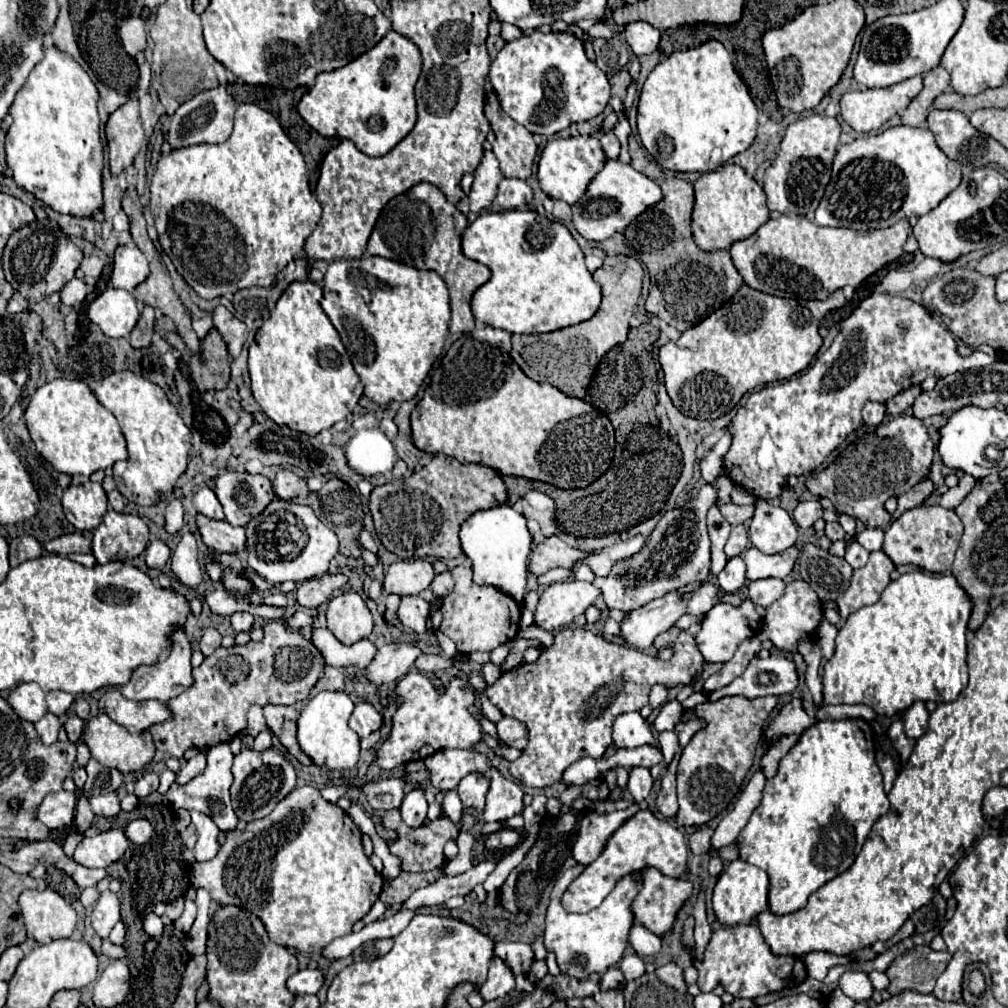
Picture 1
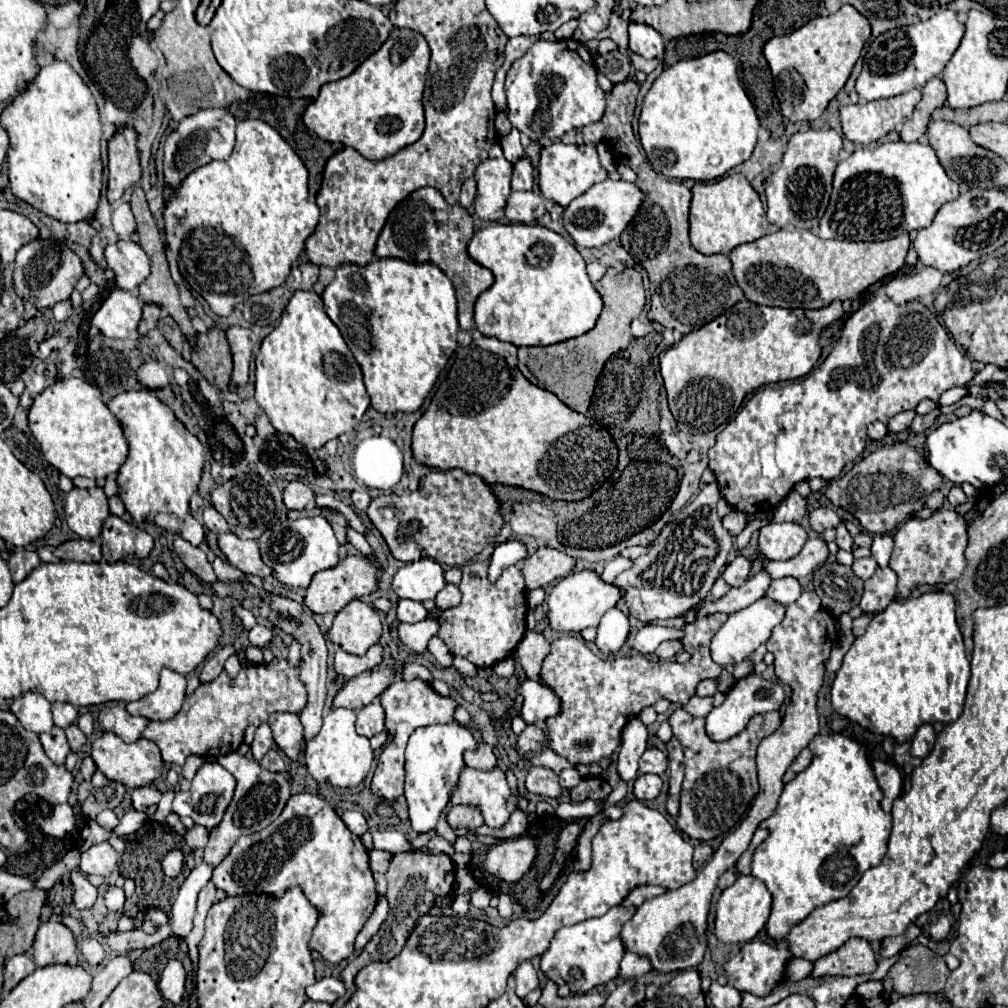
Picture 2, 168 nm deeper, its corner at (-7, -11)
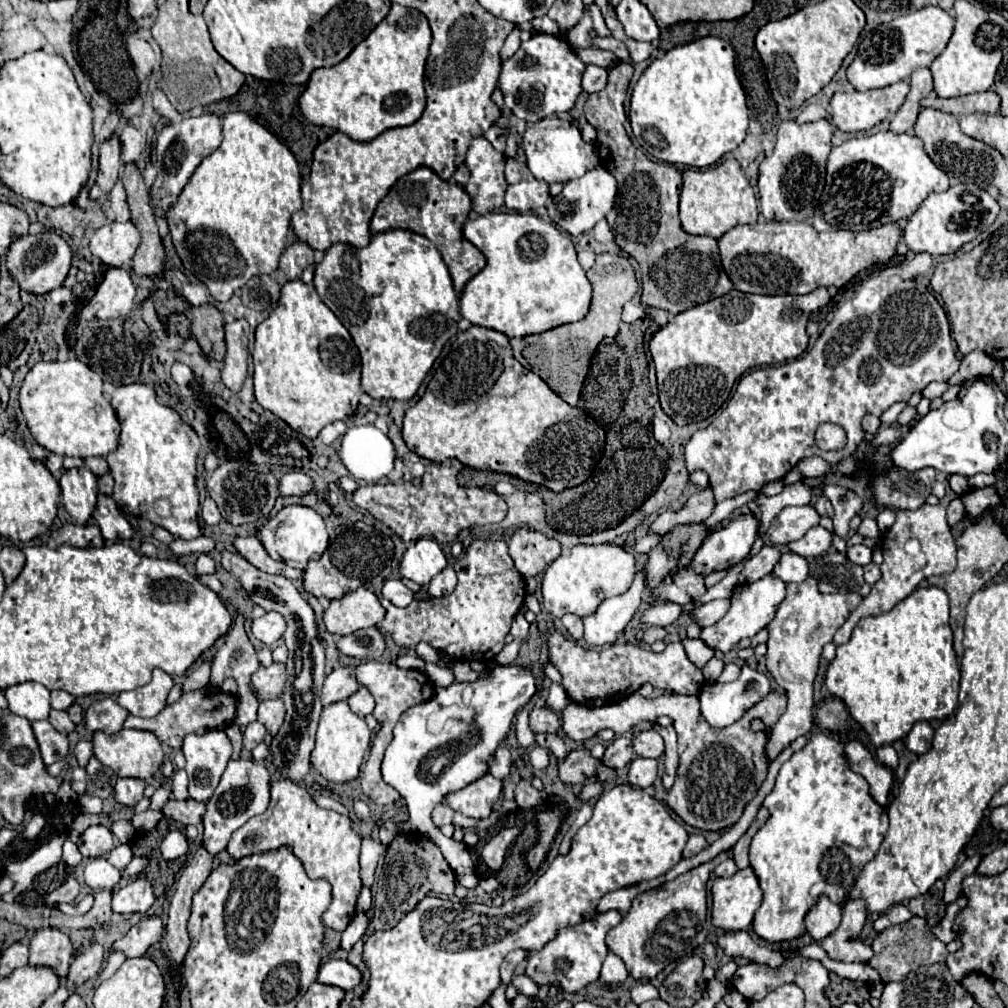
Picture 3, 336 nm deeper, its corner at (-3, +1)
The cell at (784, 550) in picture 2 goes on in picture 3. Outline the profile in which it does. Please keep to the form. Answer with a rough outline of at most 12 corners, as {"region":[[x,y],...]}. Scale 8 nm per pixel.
{"region":[[809,504],[787,506],[767,530],[769,542],[787,546],[821,516]]}

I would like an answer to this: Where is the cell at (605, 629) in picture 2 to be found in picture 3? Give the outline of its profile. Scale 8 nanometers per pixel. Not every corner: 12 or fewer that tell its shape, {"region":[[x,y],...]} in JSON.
{"region":[[645,568],[583,618],[589,646],[613,644],[641,604]]}

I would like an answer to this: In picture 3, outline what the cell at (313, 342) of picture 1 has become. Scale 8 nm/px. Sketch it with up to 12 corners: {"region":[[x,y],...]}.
{"region":[[313,286],[255,330],[257,402],[295,432],[353,416],[361,360]]}

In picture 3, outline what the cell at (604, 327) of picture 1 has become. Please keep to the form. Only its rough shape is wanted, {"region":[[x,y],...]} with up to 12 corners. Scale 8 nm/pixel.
{"region":[[599,254],[591,310],[510,339],[515,358],[571,406],[591,356],[637,292],[625,256]]}

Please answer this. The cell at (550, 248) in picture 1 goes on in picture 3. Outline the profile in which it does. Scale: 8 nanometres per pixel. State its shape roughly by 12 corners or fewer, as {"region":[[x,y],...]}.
{"region":[[533,214],[463,226],[461,316],[509,338],[587,316],[571,238]]}

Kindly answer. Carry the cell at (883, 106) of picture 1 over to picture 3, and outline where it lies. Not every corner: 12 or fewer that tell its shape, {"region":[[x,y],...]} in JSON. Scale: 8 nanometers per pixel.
{"region":[[909,84],[835,92],[831,120],[843,132],[893,118]]}

